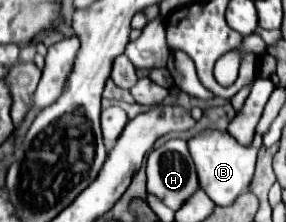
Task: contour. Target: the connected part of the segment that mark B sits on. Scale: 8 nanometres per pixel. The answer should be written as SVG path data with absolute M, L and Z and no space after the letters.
M204 130L192 140L188 140L190 154L196 164L200 188L216 202L216 206L230 206L242 192L248 190L254 178L258 148L262 146L262 136L255 133L252 146L240 146L228 132L218 130Z

